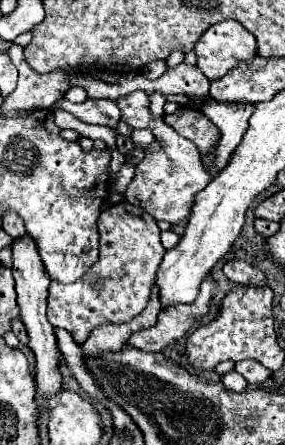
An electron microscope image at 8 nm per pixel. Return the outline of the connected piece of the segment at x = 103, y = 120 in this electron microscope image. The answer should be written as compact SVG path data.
M61 98L61 100L55 102L55 106L59 110L71 112L73 116L77 116L79 120L83 120L87 124L99 124L99 126L109 126L109 128L117 130L117 122L121 120L121 112L119 112L117 103L113 102L115 101L109 99L94 100L87 98L81 104L73 104L73 102Z

